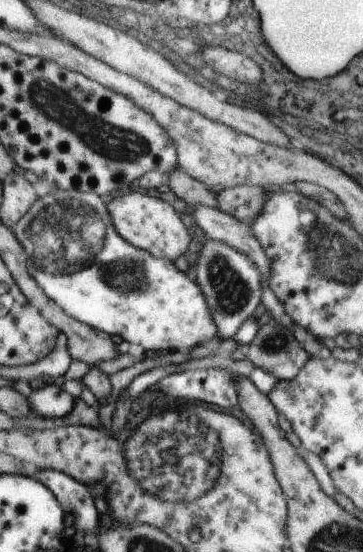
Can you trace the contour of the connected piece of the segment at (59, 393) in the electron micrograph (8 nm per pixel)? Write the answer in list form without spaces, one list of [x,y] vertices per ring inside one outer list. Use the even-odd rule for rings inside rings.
[[[49,381],[34,389],[28,398],[34,414],[45,418],[62,418],[72,414],[76,410],[76,396],[72,396],[62,387]]]

